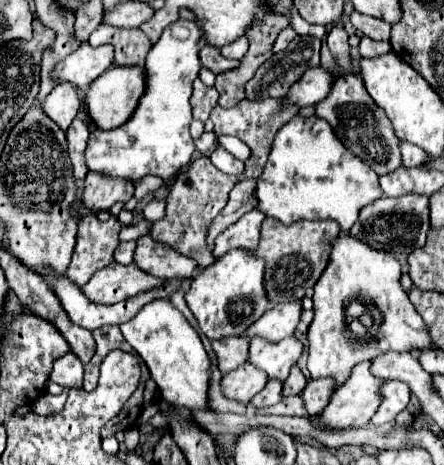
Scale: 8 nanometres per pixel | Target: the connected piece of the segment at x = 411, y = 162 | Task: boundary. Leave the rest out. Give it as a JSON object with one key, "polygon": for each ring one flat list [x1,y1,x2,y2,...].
{"polygon":[[401,140,399,150,401,150,401,156,403,156,403,166,407,166,407,168,419,166,427,158,427,156,423,156,423,150,419,146,415,146,411,142,405,142,405,140]]}

